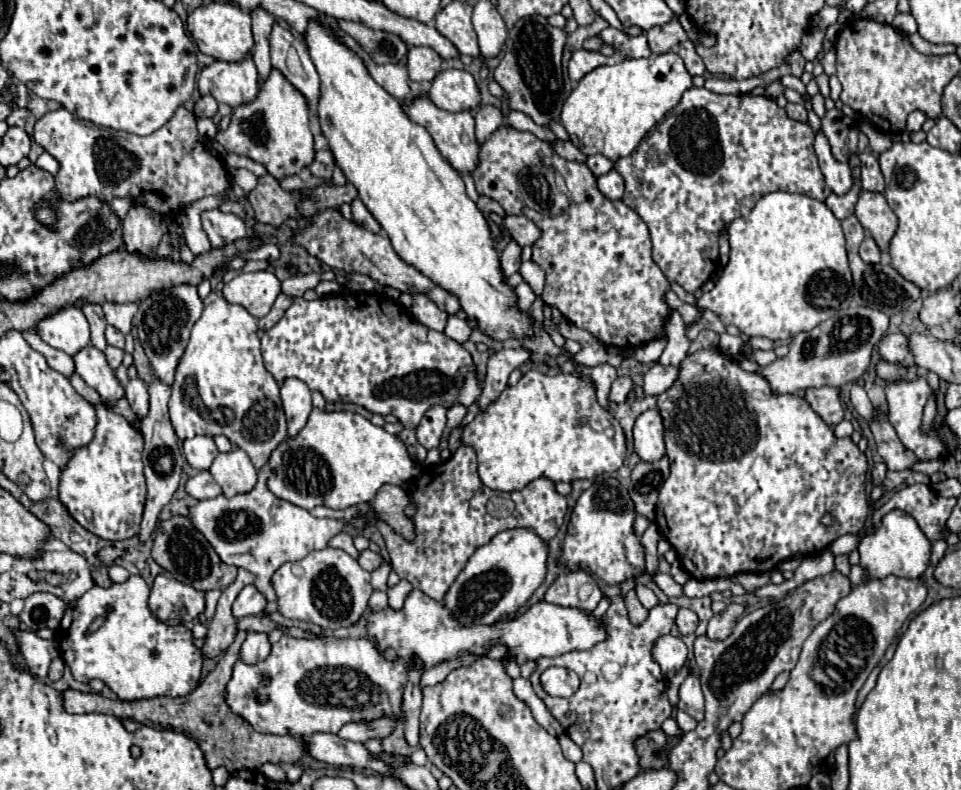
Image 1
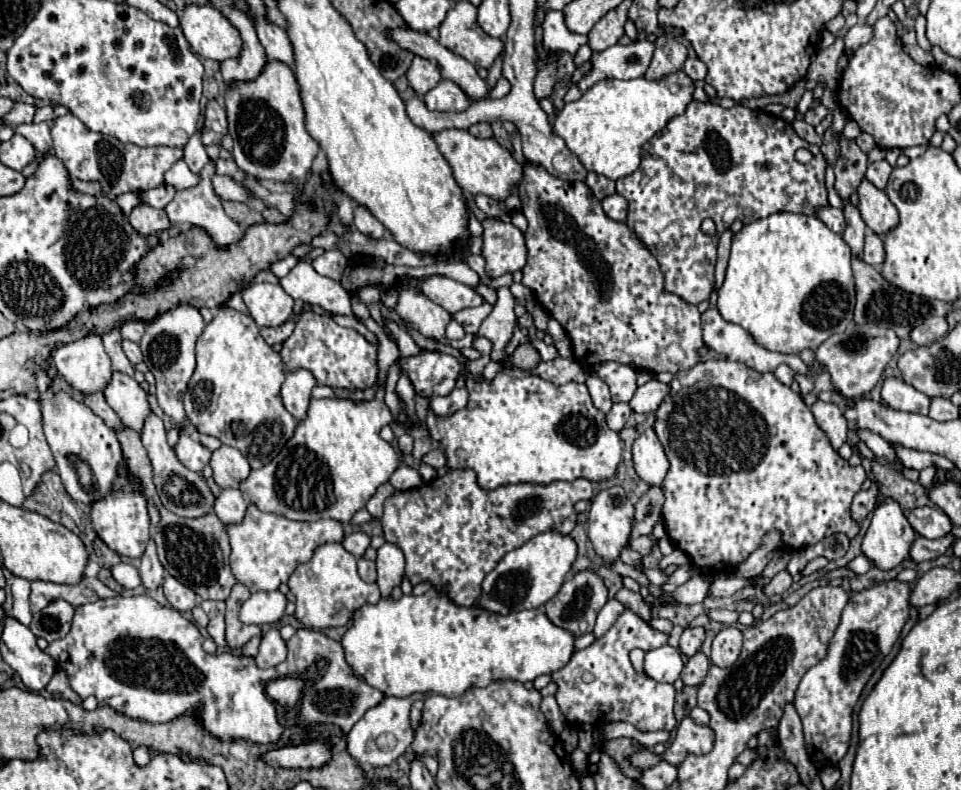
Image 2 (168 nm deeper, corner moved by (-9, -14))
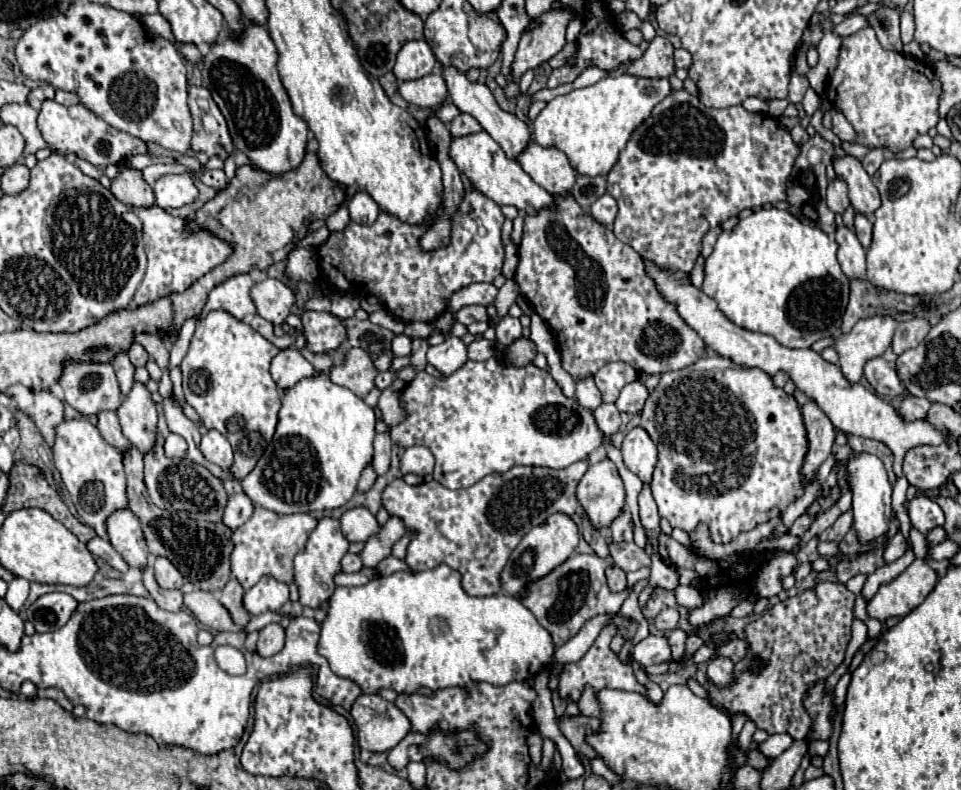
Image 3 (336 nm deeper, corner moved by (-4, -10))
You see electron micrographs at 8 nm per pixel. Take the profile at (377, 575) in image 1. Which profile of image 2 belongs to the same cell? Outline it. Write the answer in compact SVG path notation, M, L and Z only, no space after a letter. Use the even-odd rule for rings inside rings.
M385 543L381 549L377 549L377 585L381 589L381 597L389 599L393 587L399 587L403 581L403 569L405 559L397 545Z

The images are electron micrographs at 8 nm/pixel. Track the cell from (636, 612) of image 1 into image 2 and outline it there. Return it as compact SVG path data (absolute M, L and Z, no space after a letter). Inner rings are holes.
M621 589L621 591L617 591L617 595L615 595L615 599L617 601L621 601L627 609L631 609L633 613L637 613L643 621L651 621L653 617L651 617L651 607L643 601L643 597L639 595L639 593L633 593L633 591L629 591L629 589Z

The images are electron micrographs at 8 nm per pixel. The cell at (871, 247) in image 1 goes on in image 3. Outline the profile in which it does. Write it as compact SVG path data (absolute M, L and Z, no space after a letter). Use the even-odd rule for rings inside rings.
M856 213L854 215L854 231L856 231L858 241L868 249L868 243L872 241L872 221L866 215Z

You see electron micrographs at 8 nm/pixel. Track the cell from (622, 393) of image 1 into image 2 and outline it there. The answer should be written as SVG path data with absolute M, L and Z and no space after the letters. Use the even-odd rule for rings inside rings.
M615 403L607 415L607 425L613 429L613 431L621 431L627 423L631 415L631 407L629 403Z

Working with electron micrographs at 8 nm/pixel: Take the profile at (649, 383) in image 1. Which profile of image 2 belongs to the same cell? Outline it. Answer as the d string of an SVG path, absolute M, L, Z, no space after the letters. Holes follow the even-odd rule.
M657 379L647 381L643 387L639 387L633 395L633 399L629 401L631 409L635 413L649 413L649 411L657 411L657 407L661 405L661 401L669 395L669 385L661 383Z

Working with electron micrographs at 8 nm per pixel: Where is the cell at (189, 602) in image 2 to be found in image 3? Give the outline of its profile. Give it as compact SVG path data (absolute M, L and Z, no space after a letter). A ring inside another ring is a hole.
M156 557L154 561L154 575L156 575L156 583L162 589L180 589L184 583L184 577L180 575L180 571L170 563L168 557Z

